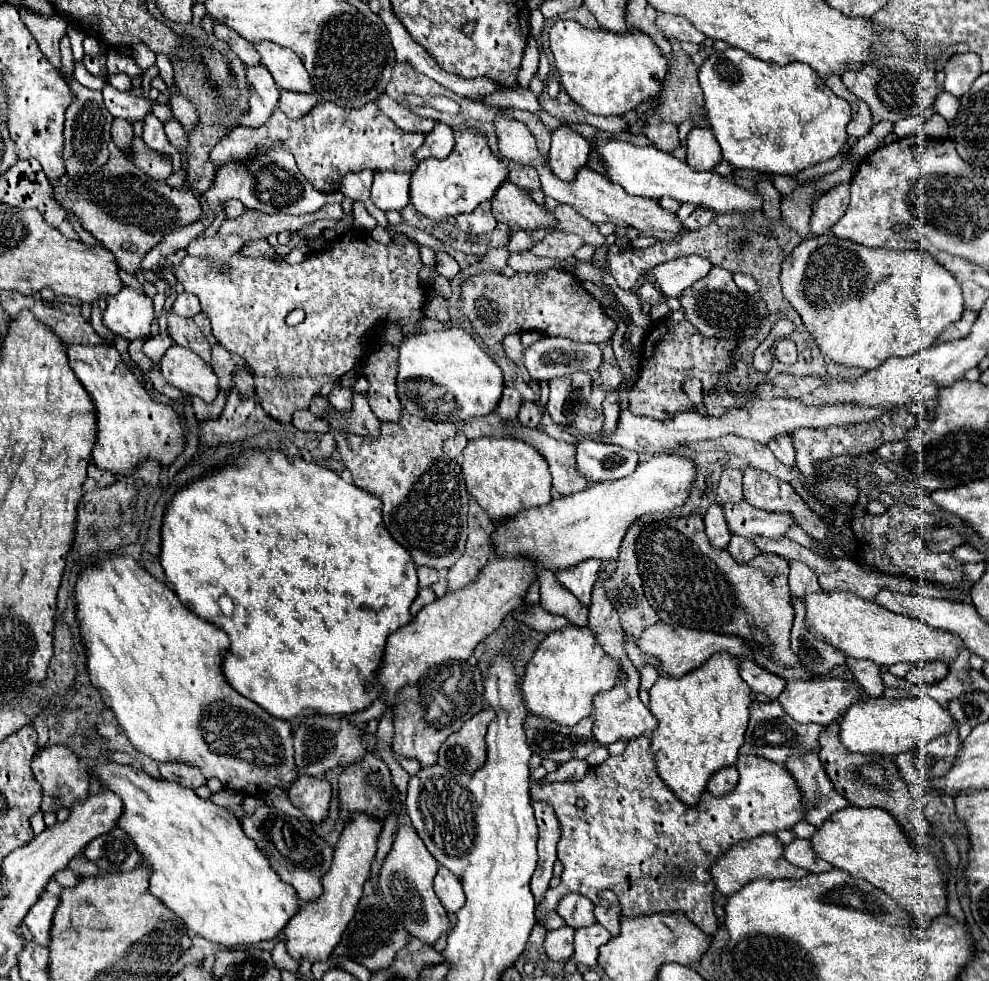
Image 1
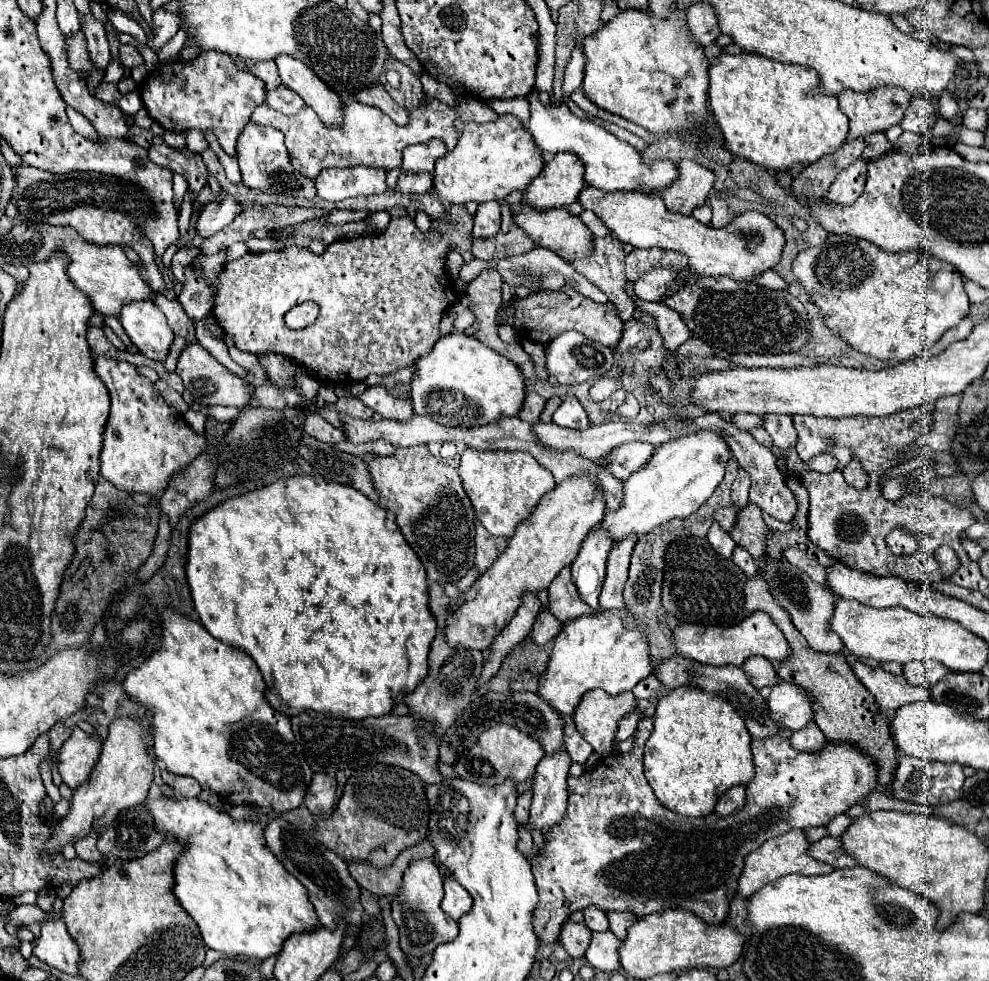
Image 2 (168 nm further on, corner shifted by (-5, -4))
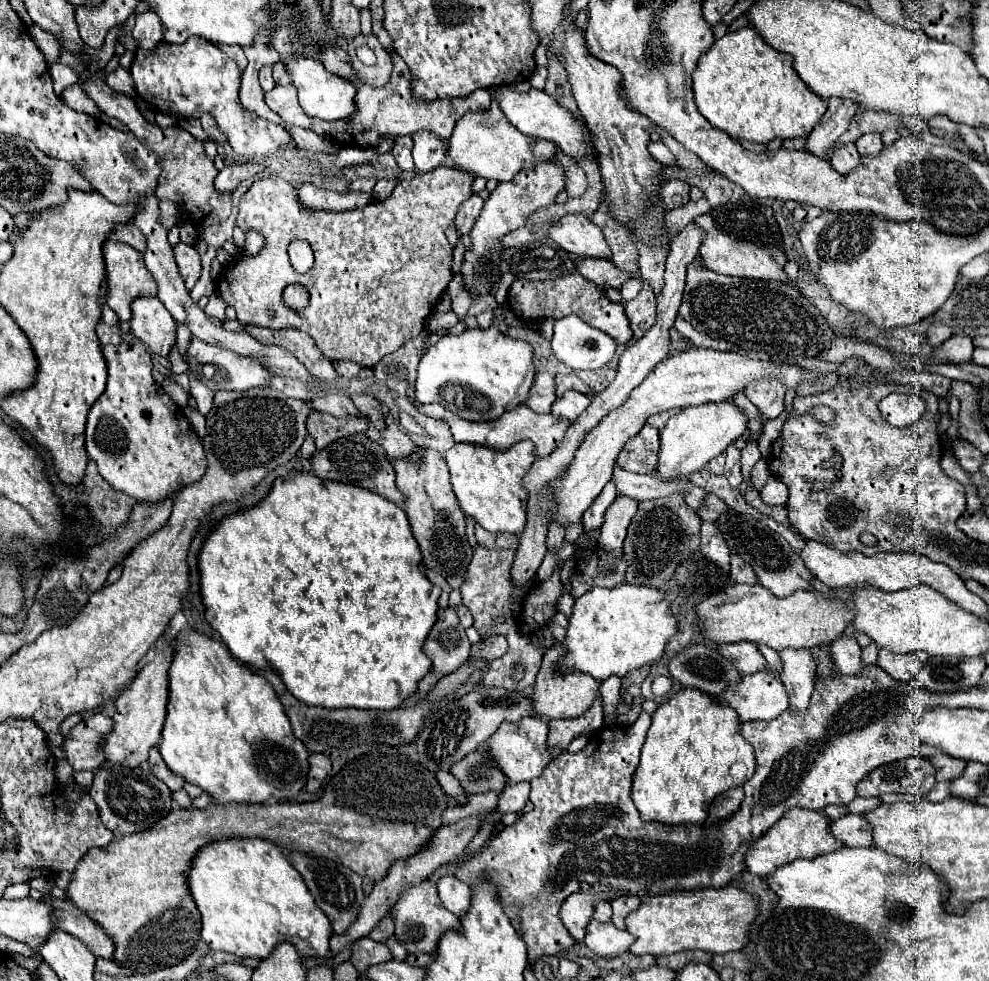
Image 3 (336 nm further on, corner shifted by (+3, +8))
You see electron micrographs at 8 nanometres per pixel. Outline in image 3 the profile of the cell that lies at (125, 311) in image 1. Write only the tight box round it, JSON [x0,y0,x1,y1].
[131,296,177,356]

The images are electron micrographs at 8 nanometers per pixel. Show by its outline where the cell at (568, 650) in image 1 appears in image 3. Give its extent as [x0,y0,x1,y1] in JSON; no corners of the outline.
[557,584,677,682]

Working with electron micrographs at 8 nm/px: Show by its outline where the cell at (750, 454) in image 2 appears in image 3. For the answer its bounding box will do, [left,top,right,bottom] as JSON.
[761,476,787,506]

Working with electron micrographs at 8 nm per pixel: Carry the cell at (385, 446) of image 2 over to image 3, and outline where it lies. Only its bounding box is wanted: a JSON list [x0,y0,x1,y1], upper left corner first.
[379,422,417,460]

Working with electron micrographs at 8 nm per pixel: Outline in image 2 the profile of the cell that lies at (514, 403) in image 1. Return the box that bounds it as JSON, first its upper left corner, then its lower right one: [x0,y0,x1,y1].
[517,392,545,424]

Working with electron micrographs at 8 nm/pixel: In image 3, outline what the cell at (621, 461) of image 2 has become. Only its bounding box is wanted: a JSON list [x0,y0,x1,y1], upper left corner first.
[617,426,659,474]

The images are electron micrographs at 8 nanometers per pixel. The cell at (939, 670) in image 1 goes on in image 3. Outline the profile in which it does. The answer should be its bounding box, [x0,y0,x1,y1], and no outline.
[881,648,927,680]

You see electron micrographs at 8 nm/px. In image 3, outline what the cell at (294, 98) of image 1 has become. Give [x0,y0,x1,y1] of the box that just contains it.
[273,62,291,86]

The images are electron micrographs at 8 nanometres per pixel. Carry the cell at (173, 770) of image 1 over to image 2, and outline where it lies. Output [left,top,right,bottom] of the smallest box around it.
[161,770,201,798]

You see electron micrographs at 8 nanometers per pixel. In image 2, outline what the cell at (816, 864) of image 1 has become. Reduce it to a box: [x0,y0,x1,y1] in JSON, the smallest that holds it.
[807,836,857,868]

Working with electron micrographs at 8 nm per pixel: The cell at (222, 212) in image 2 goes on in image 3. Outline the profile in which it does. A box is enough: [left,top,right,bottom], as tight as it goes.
[215,164,265,192]

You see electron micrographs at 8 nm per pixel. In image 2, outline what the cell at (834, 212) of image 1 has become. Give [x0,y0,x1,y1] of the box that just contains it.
[827,158,867,206]

